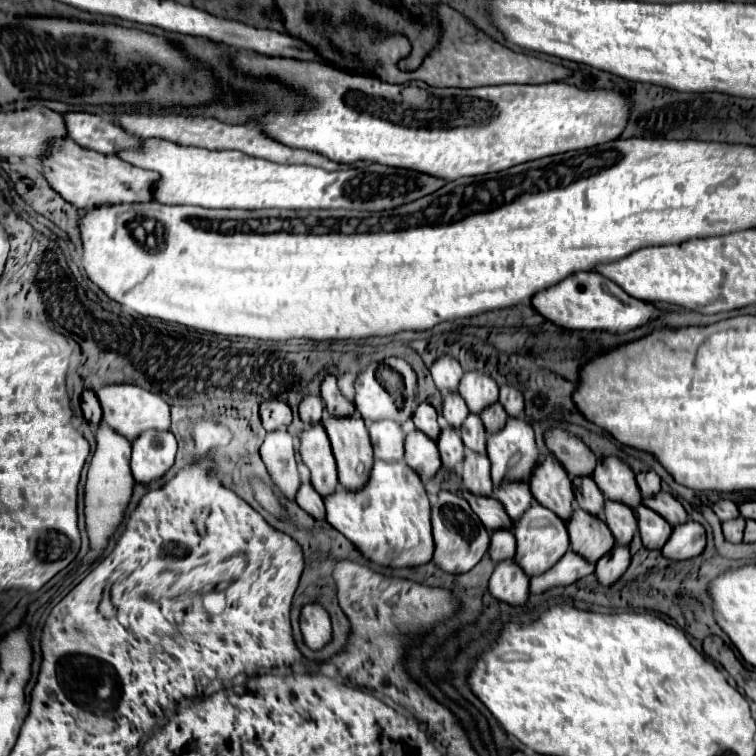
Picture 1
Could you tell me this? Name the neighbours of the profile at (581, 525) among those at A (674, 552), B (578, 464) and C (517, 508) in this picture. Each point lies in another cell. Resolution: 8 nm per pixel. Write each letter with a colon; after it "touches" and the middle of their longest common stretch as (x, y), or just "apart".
A: apart
B: apart
C: apart

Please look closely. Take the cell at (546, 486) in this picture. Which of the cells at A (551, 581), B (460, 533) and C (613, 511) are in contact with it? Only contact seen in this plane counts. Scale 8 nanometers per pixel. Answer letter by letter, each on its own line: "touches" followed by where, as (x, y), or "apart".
A: apart
B: apart
C: apart

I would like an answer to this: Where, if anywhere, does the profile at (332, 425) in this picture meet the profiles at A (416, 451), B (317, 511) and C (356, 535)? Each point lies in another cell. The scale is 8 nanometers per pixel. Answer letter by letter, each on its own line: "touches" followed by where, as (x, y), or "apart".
A: apart
B: apart
C: touches (363, 485)

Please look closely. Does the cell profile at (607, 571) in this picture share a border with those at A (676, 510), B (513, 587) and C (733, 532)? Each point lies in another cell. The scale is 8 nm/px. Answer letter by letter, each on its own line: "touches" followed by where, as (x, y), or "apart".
A: apart
B: apart
C: apart

